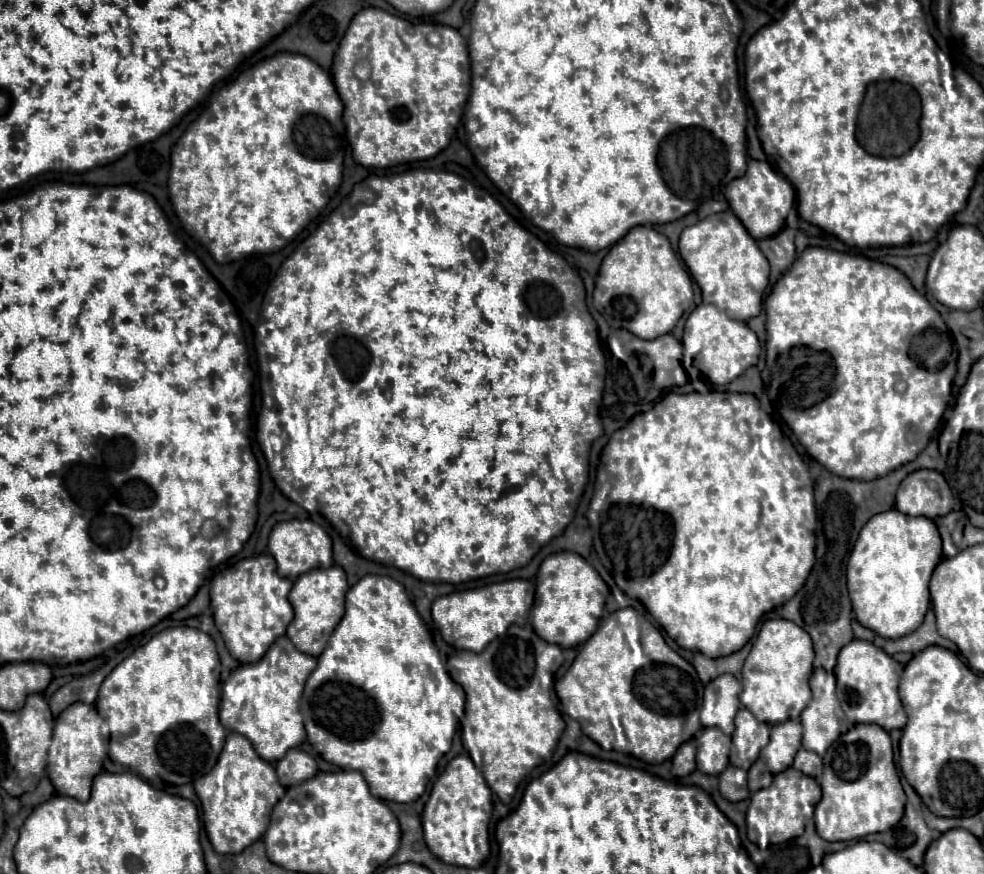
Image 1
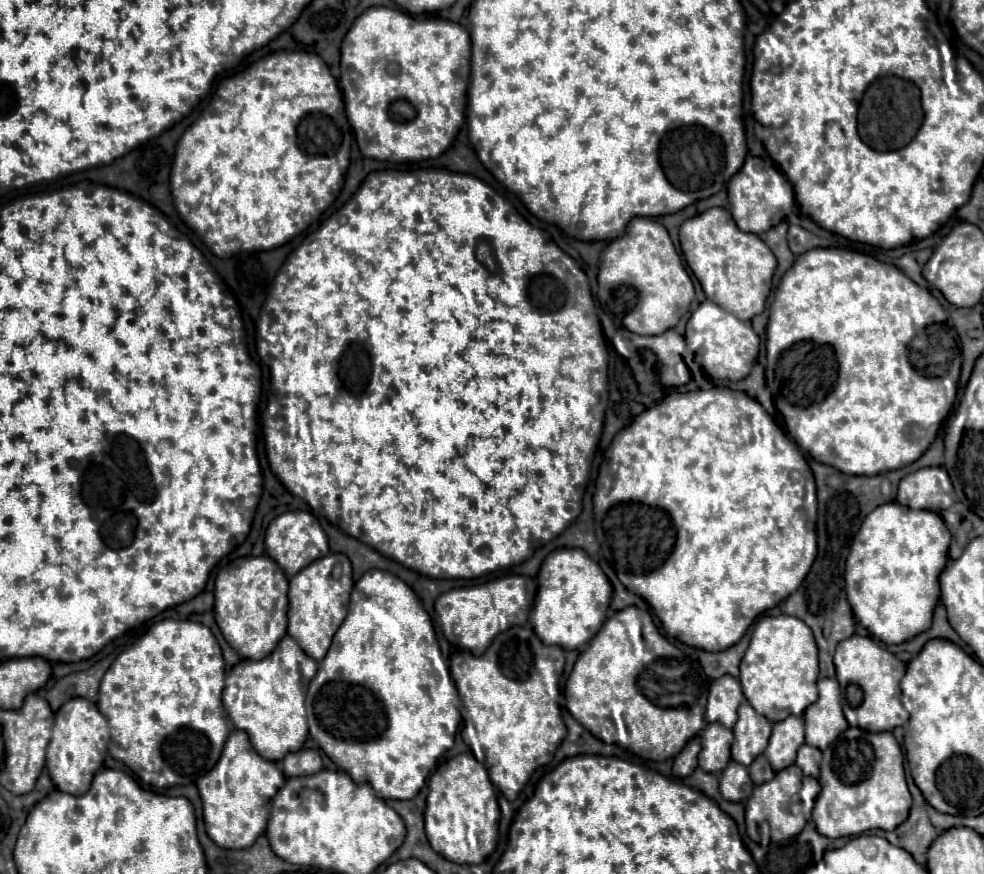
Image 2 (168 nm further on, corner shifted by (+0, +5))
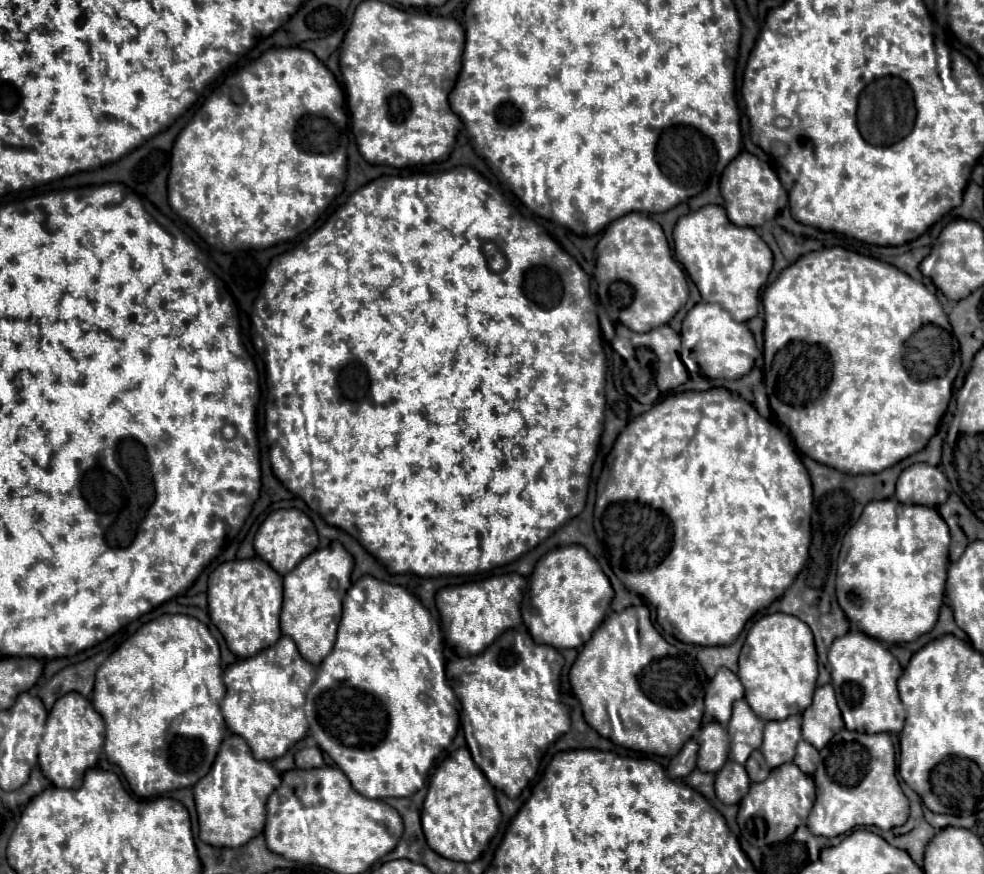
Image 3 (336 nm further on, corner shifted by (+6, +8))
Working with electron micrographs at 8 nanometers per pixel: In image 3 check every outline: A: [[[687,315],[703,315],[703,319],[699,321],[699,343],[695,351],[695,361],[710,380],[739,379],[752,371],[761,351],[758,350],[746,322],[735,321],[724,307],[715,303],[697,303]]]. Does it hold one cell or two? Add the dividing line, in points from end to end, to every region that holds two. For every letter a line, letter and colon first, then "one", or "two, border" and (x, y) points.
A: one

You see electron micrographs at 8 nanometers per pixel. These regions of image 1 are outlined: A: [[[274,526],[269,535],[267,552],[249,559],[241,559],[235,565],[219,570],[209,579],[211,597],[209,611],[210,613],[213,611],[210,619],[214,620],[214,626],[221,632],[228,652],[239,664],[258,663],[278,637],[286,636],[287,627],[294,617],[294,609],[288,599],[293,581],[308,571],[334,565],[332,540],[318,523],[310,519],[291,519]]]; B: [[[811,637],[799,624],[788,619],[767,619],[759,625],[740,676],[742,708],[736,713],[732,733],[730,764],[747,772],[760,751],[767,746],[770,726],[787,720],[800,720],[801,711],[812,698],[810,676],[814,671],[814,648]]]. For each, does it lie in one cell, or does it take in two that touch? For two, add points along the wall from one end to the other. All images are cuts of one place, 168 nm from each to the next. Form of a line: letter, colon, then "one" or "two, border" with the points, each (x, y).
A: two, border (267, 551), (275, 561), (276, 570), (292, 581)
B: two, border (743, 707), (758, 720), (767, 722), (770, 725)

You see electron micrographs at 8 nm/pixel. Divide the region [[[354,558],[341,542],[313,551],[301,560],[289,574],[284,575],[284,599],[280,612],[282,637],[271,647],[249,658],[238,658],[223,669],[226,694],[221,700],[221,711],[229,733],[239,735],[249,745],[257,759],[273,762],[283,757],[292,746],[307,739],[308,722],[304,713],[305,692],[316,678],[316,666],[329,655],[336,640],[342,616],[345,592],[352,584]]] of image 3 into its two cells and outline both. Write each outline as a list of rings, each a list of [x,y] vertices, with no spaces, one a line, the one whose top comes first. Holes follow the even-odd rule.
[[[341,542],[313,551],[301,560],[289,574],[284,575],[284,599],[280,612],[282,635],[289,636],[296,644],[303,659],[319,666],[329,655],[336,640],[342,616],[345,592],[352,584],[354,558]]]
[[[282,635],[271,647],[249,658],[238,658],[222,672],[226,694],[221,700],[221,711],[229,733],[239,735],[249,745],[257,759],[273,762],[283,757],[292,746],[307,739],[308,722],[304,713],[305,692],[316,678],[316,666],[303,659],[289,636]]]

